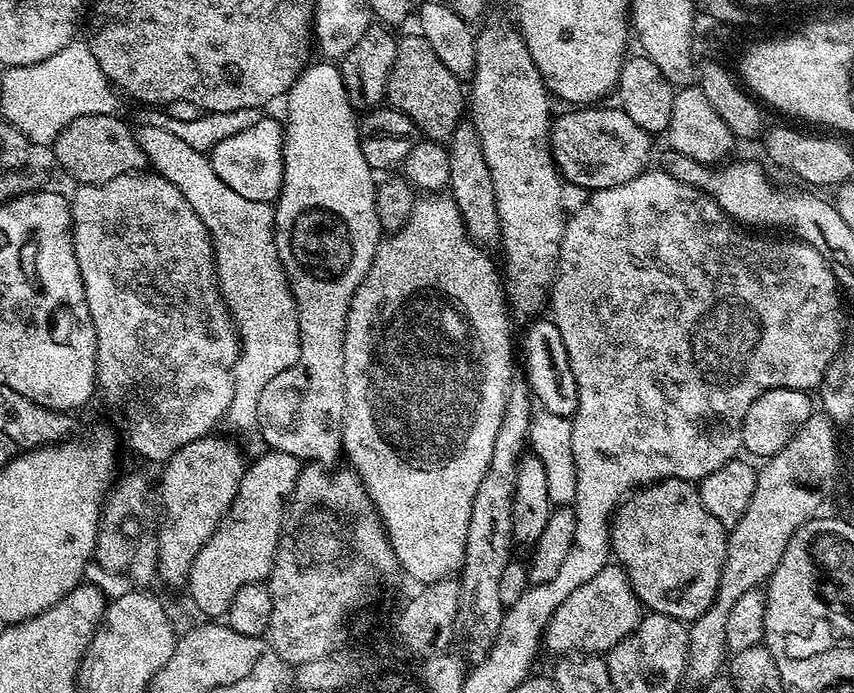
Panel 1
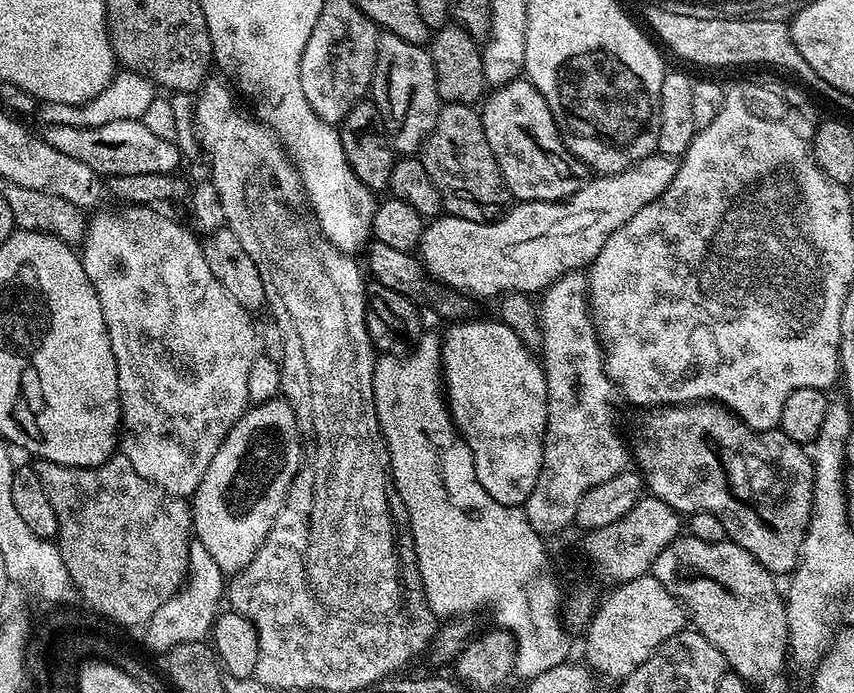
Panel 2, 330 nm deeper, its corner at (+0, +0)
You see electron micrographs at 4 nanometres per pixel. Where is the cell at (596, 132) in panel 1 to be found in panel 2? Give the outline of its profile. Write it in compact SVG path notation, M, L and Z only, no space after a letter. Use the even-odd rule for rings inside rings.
M526 78L501 84L487 93L480 121L494 150L498 170L508 187L509 197L517 201L564 200L573 196L590 179L590 170L568 151L562 130L556 125L546 98Z

